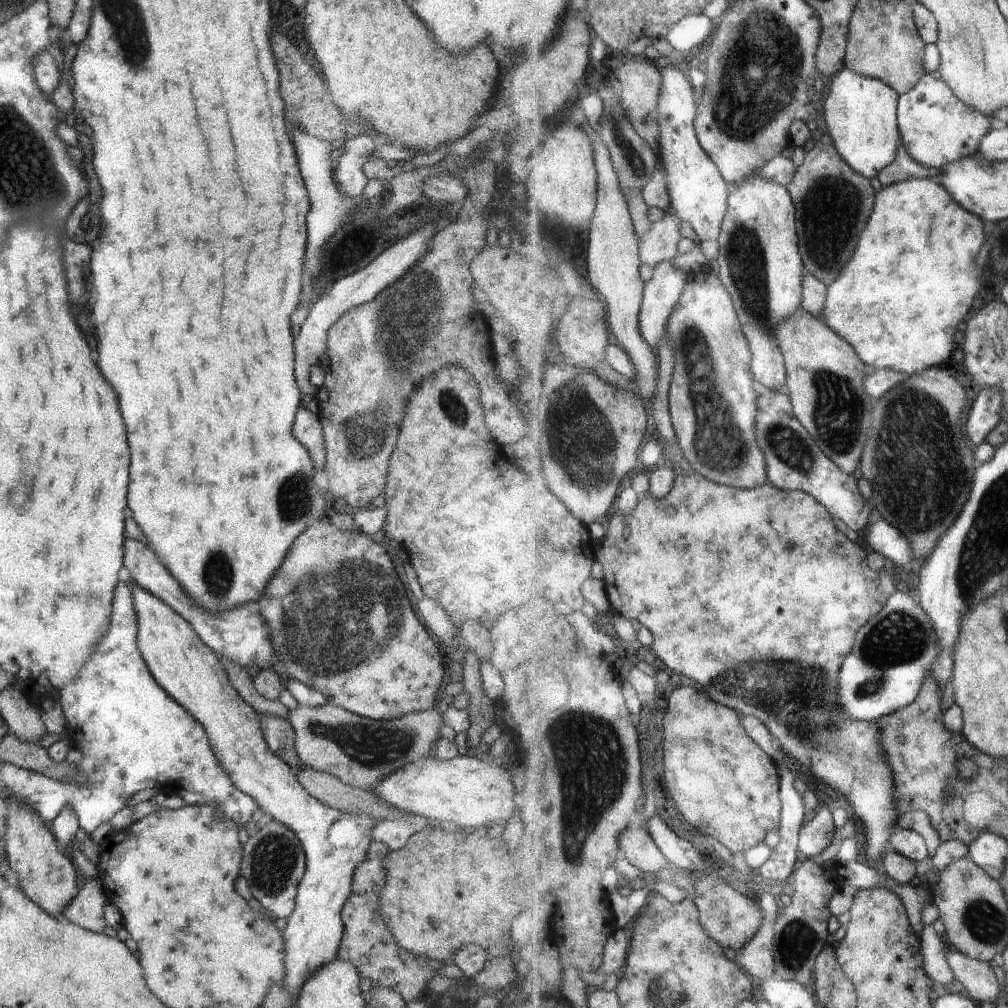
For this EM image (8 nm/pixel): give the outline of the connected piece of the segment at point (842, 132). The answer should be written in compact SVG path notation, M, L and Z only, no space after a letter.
M847 66L838 72L838 76L834 76L831 89L824 86L821 78L815 79L814 84L817 91L825 95L825 120L842 157L863 176L870 179L879 178L880 172L895 163L899 157L899 150L902 148L903 138L899 124L901 94L882 79L862 76Z

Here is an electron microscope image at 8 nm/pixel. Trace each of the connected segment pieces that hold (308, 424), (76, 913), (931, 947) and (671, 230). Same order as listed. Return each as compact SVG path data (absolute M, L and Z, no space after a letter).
M300 408L295 417L294 436L310 454L315 474L325 466L324 436L320 427L319 416L307 409Z
M100 878L82 879L78 894L69 901L61 914L79 928L103 933L106 926L103 918L106 902L108 901Z
M934 926L926 927L922 934L923 954L928 974L936 984L950 987L951 983L956 982L955 973L948 961L949 951L944 946L943 936L938 934Z
M672 207L662 221L653 224L641 242L642 264L655 266L678 257L678 243L684 237L679 226L681 221Z

